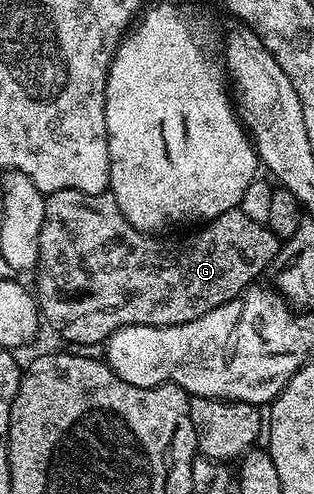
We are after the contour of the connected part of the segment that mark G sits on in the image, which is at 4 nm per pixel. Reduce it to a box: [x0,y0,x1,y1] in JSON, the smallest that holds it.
[35,189,279,345]

